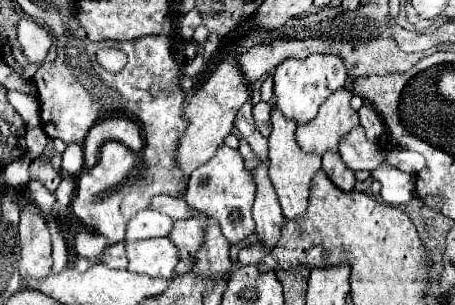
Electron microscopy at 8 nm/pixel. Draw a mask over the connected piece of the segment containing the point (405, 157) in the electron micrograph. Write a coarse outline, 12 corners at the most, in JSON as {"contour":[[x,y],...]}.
{"contour":[[393,150],[385,162],[399,170],[417,174],[425,158],[409,150]]}

